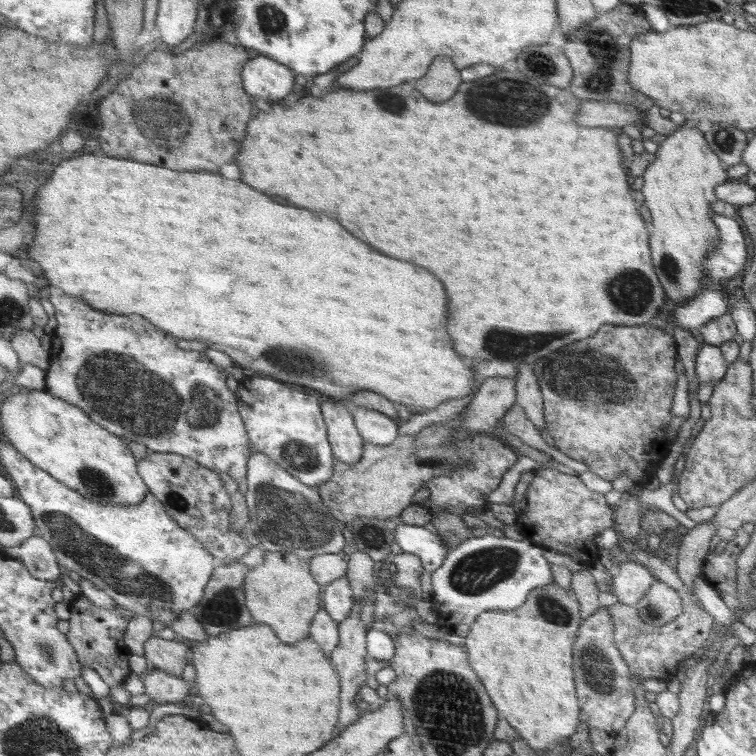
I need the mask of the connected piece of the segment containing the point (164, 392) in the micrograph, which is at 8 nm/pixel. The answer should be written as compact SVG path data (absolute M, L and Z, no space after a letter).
M51 291L48 298L56 309L56 320L58 326L52 333L52 342L49 354L50 368L47 370L47 386L46 389L55 395L56 398L64 399L64 402L70 402L74 406L80 407L86 414L112 434L120 435L128 441L136 441L147 446L150 452L176 453L195 459L202 466L210 466L212 470L220 470L226 472L228 476L232 476L238 483L238 491L246 495L247 485L247 462L250 460L252 452L250 452L250 444L248 444L248 436L246 436L246 426L243 423L242 414L240 414L238 401L232 392L226 386L226 378L228 373L226 368L216 366L204 353L192 350L181 350L177 346L177 338L171 334L166 334L162 330L158 330L156 326L152 326L146 318L134 315L110 314L100 310L95 310L91 304L86 303L82 298L74 298L72 296L63 295L58 292Z

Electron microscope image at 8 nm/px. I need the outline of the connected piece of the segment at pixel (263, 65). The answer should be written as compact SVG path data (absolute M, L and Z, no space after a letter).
M257 54L244 65L242 72L244 88L261 105L288 96L295 84L294 76L295 73L288 66Z

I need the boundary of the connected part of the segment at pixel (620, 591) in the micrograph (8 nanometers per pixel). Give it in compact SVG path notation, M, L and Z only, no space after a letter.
M632 561L620 565L612 579L618 600L630 606L642 600L655 581L646 567Z

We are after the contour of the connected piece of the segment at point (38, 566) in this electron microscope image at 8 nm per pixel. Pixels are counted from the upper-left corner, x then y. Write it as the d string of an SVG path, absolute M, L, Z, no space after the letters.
M34 534L27 541L15 547L5 547L4 554L20 559L27 570L37 579L59 581L63 569L44 538Z

